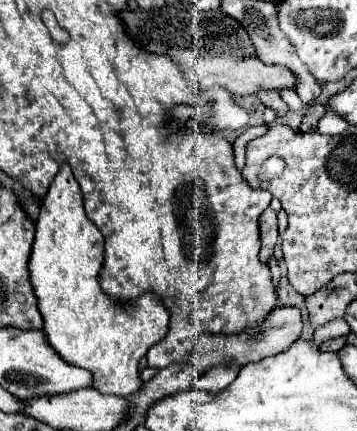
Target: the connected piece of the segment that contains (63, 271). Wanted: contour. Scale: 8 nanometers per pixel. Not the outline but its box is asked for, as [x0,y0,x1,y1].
[30,162,170,396]

